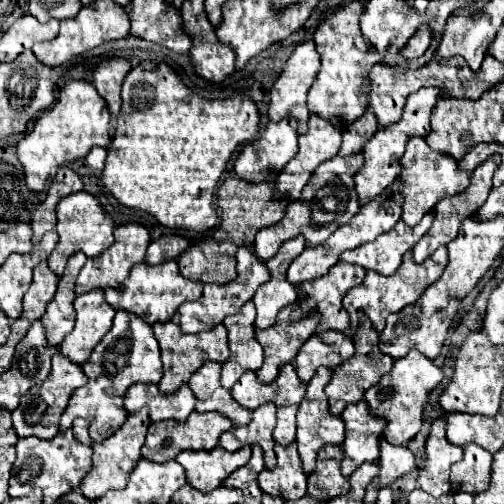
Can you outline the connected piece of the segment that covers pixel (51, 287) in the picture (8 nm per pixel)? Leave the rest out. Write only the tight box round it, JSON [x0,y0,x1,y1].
[22,262,60,322]

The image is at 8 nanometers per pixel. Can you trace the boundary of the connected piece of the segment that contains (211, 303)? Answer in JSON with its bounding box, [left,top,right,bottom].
[178,246,270,334]

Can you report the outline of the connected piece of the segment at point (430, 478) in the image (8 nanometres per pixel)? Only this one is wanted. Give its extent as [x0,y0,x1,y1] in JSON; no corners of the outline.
[418,418,462,496]

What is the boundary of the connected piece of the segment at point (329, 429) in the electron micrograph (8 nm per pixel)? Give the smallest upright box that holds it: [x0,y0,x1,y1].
[296,366,344,474]

